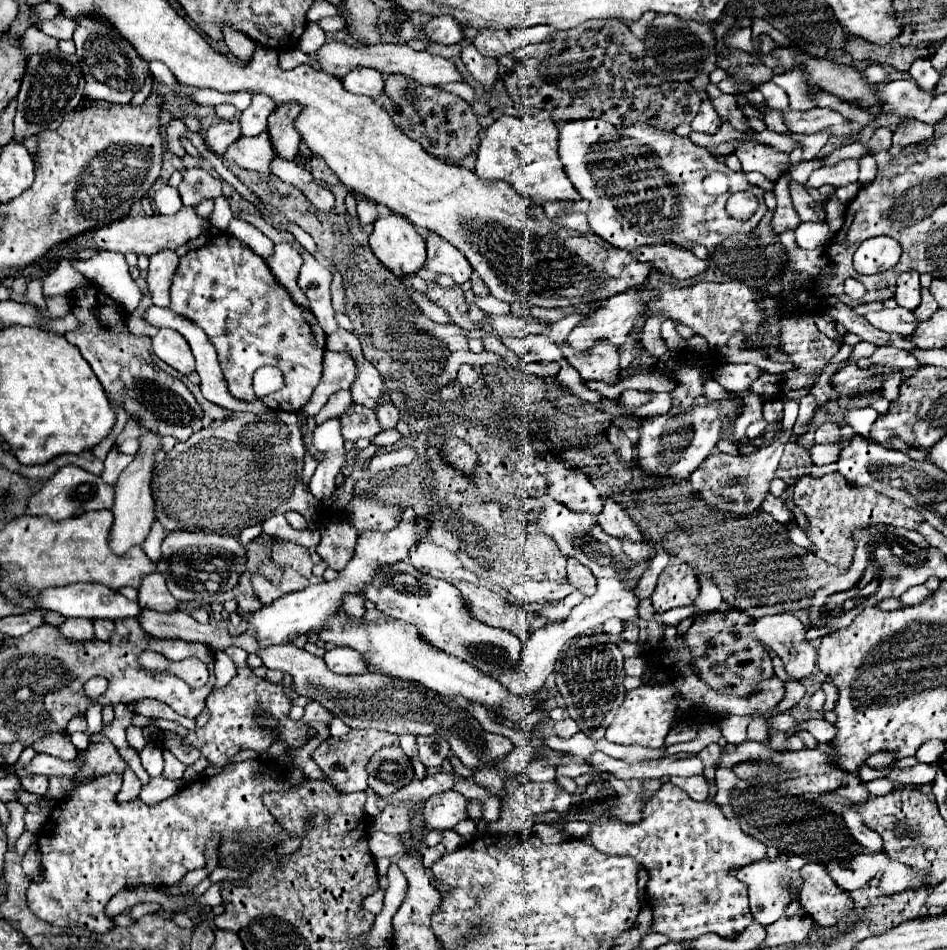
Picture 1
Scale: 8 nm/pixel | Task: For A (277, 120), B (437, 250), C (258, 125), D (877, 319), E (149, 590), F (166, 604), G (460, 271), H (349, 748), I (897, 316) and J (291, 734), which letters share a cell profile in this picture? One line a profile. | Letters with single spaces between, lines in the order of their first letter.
A
B G
C
D I
E F
H
J

